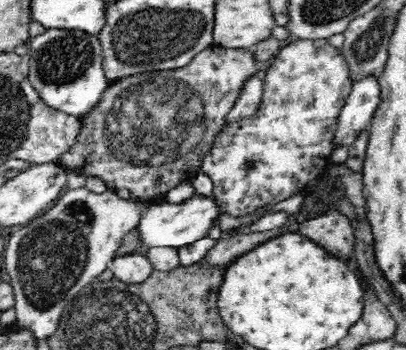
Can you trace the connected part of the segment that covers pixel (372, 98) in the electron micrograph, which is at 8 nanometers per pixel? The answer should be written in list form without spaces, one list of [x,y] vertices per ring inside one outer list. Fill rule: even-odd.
[[[368,75],[352,84],[352,90],[341,109],[335,146],[349,146],[366,127],[370,127],[375,111],[379,108],[381,85],[379,78]]]

